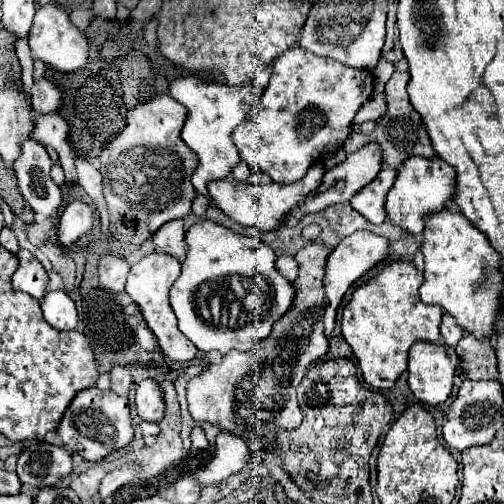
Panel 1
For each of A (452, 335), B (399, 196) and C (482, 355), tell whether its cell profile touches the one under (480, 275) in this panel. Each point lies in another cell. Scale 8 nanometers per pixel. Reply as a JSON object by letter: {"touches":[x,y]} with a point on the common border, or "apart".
{"A":{"touches":[455,320]},"B":{"touches":[429,213]},"C":{"touches":[476,337]}}

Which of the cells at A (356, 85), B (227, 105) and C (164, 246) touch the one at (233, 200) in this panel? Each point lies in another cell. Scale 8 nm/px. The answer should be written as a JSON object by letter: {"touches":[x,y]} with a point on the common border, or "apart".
{"A":{"touches":[299,179]},"B":{"touches":[212,180]},"C":"apart"}

